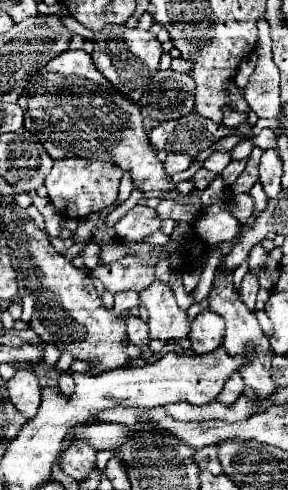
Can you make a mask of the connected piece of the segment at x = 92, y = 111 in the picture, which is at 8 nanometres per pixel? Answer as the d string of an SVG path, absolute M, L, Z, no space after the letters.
M66 50L52 60L52 66L46 64L32 76L18 104L24 108L24 128L44 144L52 158L78 156L112 162L132 174L134 184L144 190L146 198L166 196L178 204L188 204L192 198L198 198L202 208L230 198L222 178L216 178L204 190L192 190L188 194L176 190L176 182L166 174L142 126L140 104L124 94L120 96L120 92L104 80L90 54L84 50Z

